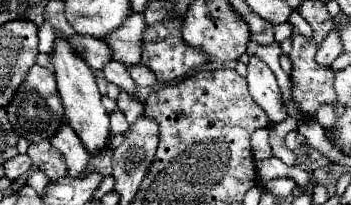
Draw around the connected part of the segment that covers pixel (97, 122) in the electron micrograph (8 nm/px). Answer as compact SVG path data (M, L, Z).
M57 37L57 41L55 41L55 49L51 53L51 63L55 69L57 89L59 89L71 129L77 133L77 137L83 141L85 149L91 155L103 153L109 145L109 113L101 105L101 95L99 95L91 69L83 63L83 59L79 55L75 55L71 45L63 37Z

